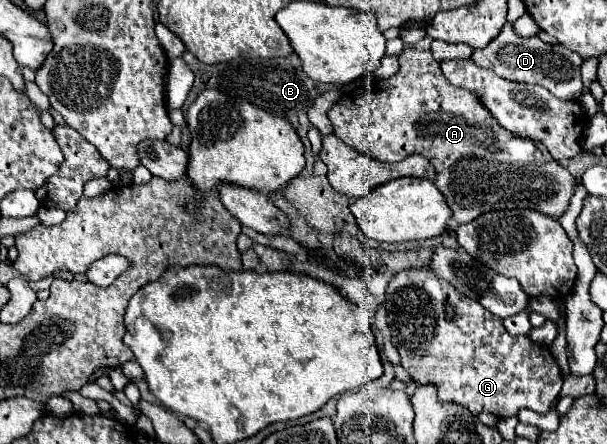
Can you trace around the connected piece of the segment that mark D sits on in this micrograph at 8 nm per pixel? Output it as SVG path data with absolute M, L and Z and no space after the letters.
M508 22L502 32L486 46L472 52L472 62L480 68L488 68L498 76L514 82L528 82L548 88L554 96L562 100L578 100L582 94L582 76L580 68L584 58L560 44L546 44L538 36L522 38L514 32L512 22Z

